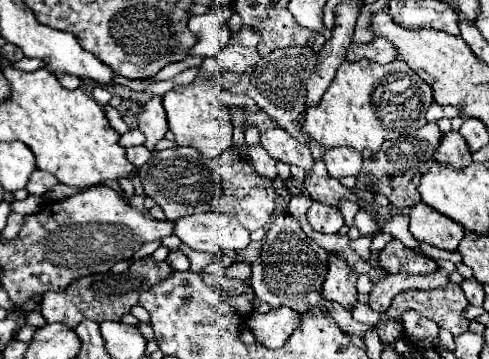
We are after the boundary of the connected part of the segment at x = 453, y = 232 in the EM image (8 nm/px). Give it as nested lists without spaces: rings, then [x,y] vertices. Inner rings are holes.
[[[418,202],[410,208],[410,232],[426,244],[444,250],[456,250],[458,242],[464,236],[464,230],[454,220],[438,214],[424,202]]]

